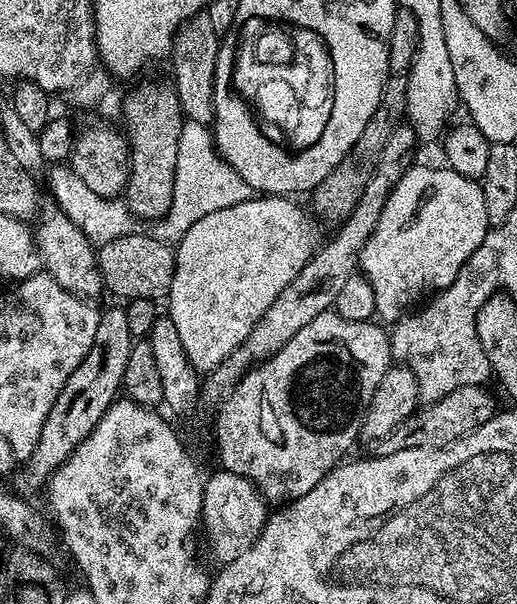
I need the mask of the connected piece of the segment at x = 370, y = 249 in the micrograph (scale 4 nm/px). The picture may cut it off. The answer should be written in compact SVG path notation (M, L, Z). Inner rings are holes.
M413 165L406 173L402 173L402 177L386 197L382 215L378 217L360 254L359 270L370 281L370 289L374 289L376 315L388 325L396 323L413 306L411 303L419 295L428 297L433 292L449 287L454 277L458 277L458 269L466 265L470 253L474 253L474 249L482 245L482 237L486 237L490 226L486 217L486 197L480 183L462 177L462 173L454 173L447 165L439 166Z

